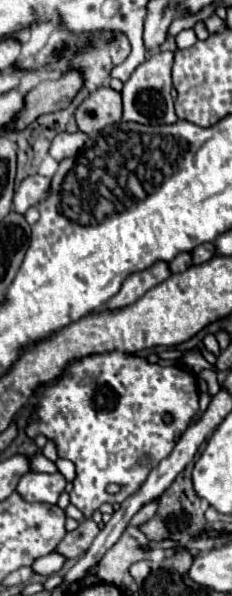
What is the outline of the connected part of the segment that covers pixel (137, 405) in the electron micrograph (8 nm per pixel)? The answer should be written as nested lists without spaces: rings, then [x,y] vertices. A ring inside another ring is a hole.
[[[117,350],[71,360],[57,382],[39,384],[33,396],[33,414],[27,422],[25,434],[29,438],[35,438],[39,434],[45,436],[47,440],[55,442],[59,458],[67,458],[75,464],[77,478],[73,480],[71,504],[77,506],[85,518],[91,518],[93,512],[99,510],[99,506],[105,502],[121,504],[125,498],[129,498],[129,494],[137,494],[141,482],[145,482],[149,472],[173,452],[177,440],[187,430],[193,416],[199,412],[199,390],[195,374],[191,374],[189,370],[183,372],[179,366],[151,364],[141,356]],[[165,412],[173,416],[171,424],[163,422]],[[143,454],[151,456],[151,462],[147,466],[137,464],[137,458]],[[111,482],[121,484],[119,494],[107,492],[107,486]]]

